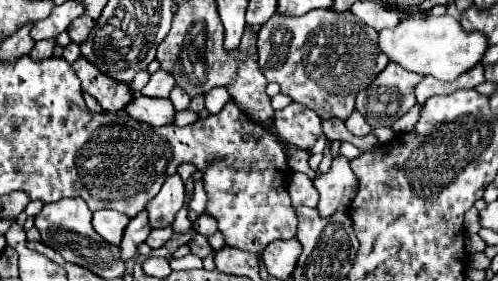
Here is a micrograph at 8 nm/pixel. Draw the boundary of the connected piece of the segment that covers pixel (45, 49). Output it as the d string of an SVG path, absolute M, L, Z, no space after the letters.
M41 40L41 42L37 42L33 46L33 50L31 50L29 56L35 58L35 60L43 60L43 58L53 56L53 48L55 48L55 40Z

